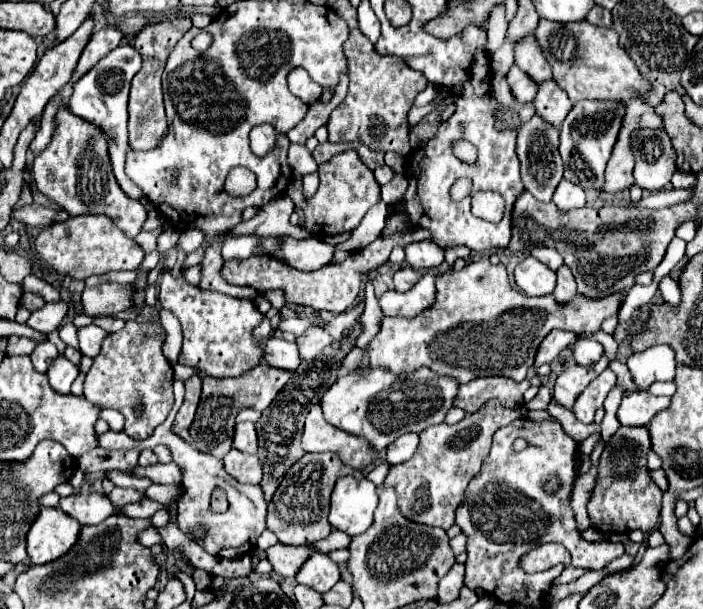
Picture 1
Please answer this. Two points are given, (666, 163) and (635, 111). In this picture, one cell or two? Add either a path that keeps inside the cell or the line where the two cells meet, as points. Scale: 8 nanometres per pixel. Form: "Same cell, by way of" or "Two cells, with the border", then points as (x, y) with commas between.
Two cells, with the border (635, 183), (634, 169), (636, 166), (636, 158), (634, 156), (632, 147), (633, 137), (635, 137), (635, 135), (640, 130), (643, 129), (661, 129)

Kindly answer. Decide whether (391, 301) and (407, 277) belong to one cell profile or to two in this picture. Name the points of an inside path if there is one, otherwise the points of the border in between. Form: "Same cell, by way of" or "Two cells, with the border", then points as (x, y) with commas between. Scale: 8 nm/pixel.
Two cells, with the border (393, 289), (399, 293), (404, 293), (408, 290), (411, 290), (420, 281), (420, 278), (423, 276), (424, 271)

